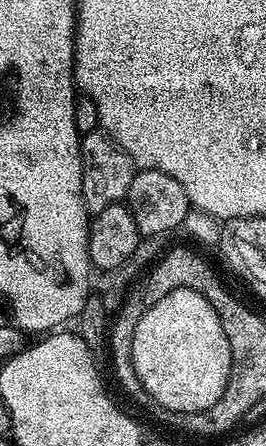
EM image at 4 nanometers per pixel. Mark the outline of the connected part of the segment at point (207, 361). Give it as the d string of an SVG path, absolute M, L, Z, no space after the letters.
M175 289L145 308L133 338L133 368L161 411L206 411L223 397L231 373L233 349L208 301L191 289Z

